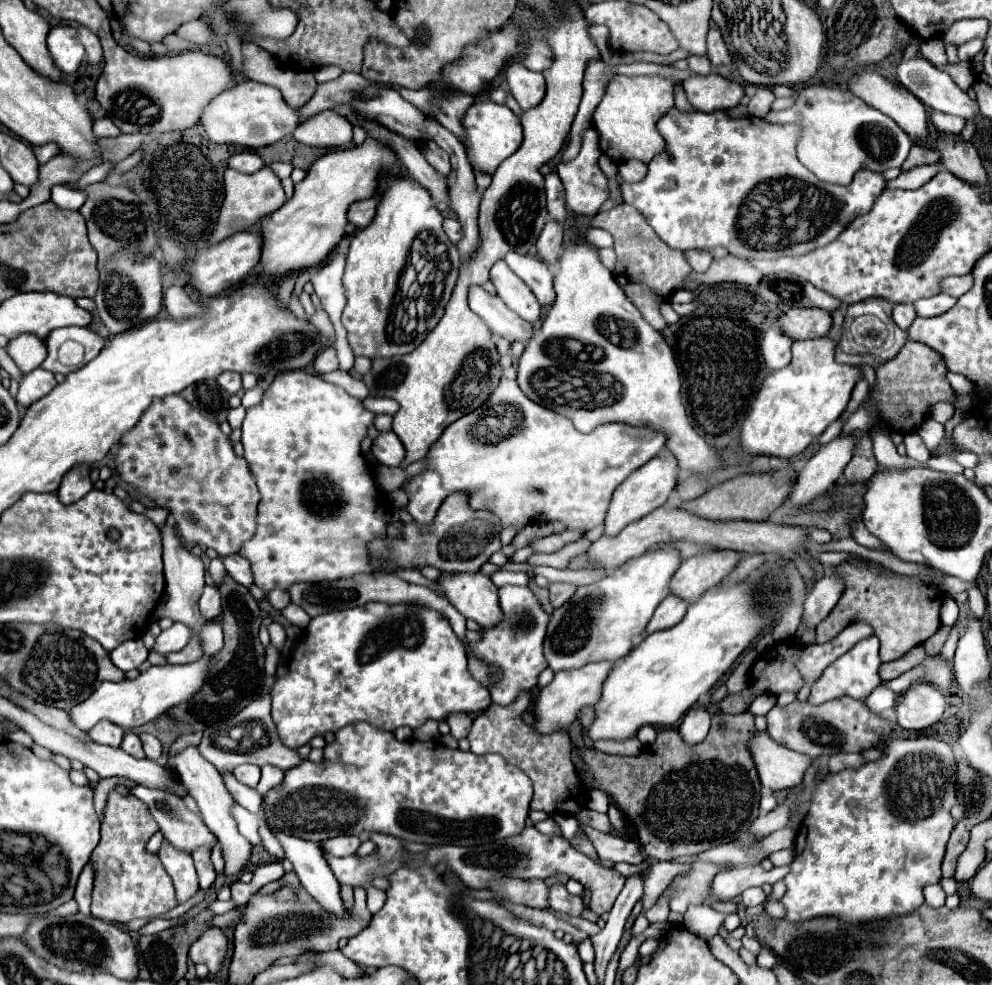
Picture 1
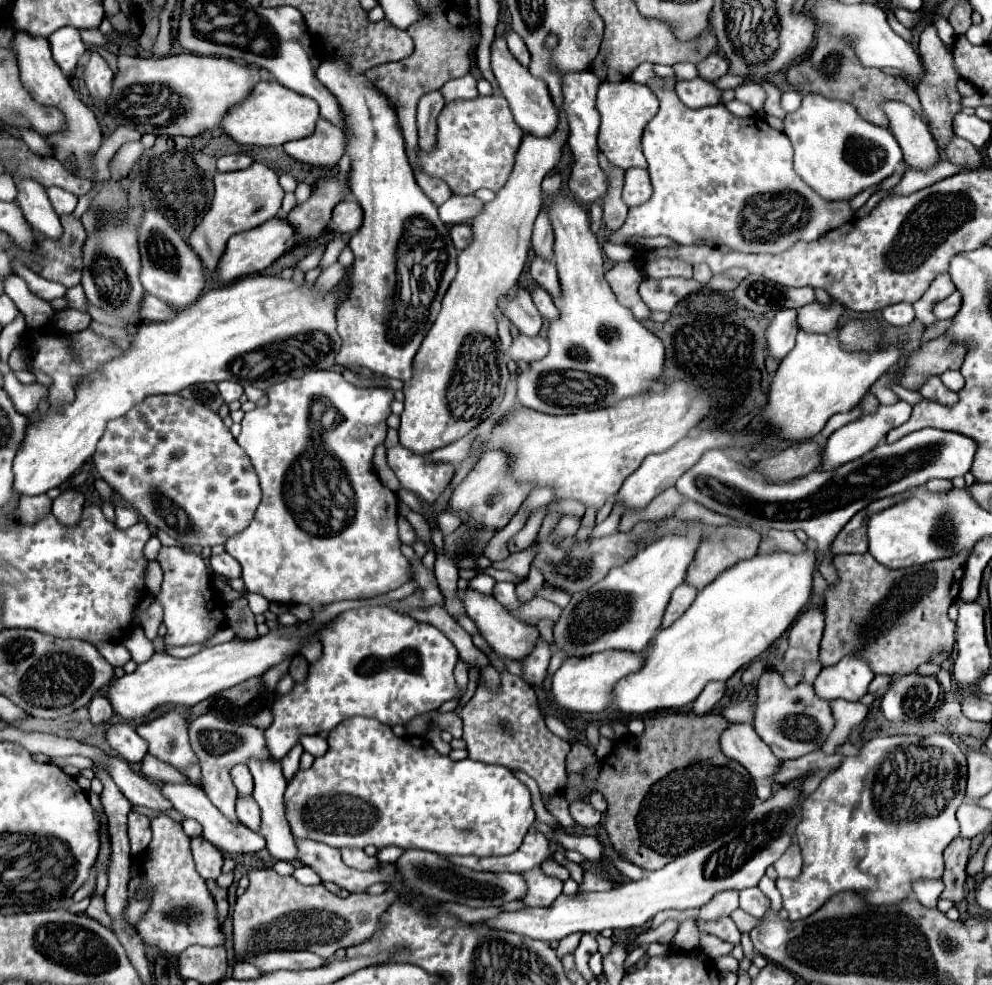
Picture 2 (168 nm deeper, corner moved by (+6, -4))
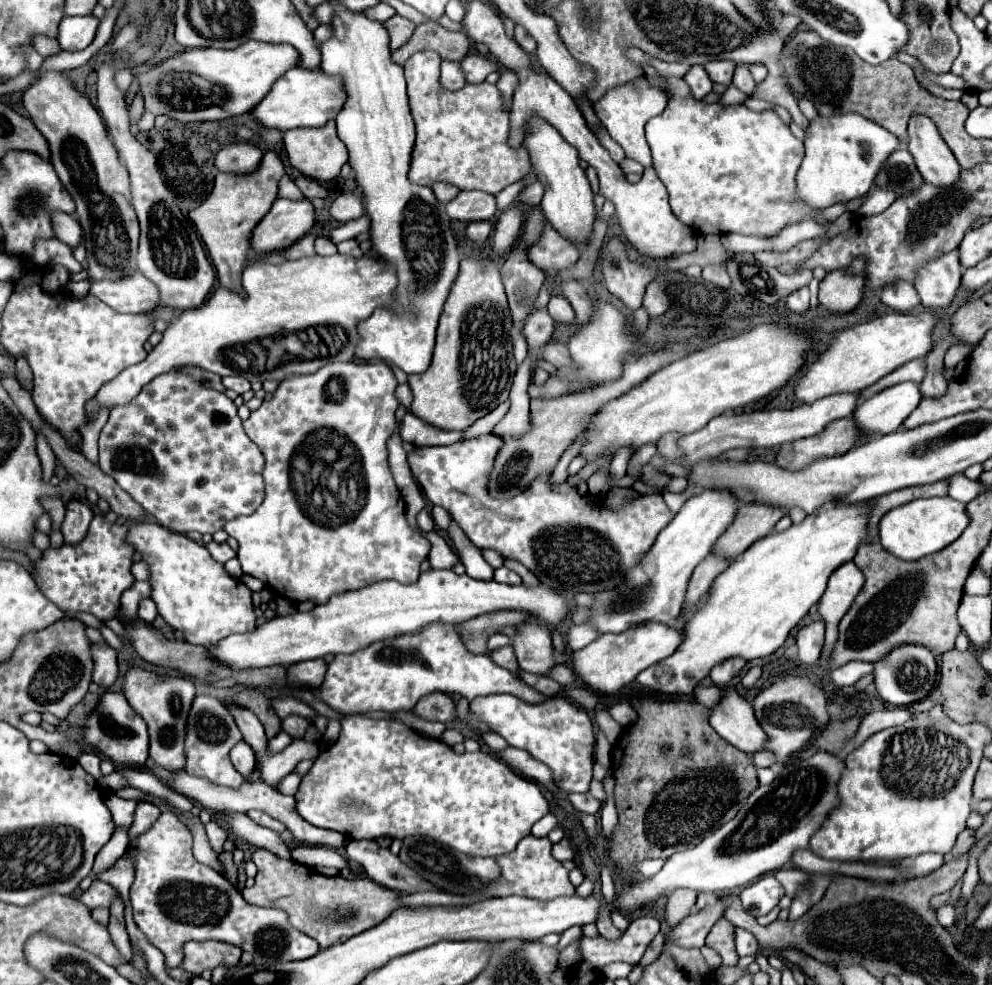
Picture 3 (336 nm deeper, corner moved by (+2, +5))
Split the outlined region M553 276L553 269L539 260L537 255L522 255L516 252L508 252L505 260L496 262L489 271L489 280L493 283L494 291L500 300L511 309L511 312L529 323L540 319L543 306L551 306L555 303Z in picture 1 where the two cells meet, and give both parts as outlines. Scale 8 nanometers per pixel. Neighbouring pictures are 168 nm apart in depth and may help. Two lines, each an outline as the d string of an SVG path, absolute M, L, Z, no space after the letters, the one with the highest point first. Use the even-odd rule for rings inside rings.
M508 252L505 261L508 268L530 286L540 305L551 306L555 303L554 271L549 265L535 254L522 255L516 252Z
M505 260L498 261L491 267L489 280L493 283L495 293L511 312L529 323L540 319L543 306L532 294L530 286L508 268Z

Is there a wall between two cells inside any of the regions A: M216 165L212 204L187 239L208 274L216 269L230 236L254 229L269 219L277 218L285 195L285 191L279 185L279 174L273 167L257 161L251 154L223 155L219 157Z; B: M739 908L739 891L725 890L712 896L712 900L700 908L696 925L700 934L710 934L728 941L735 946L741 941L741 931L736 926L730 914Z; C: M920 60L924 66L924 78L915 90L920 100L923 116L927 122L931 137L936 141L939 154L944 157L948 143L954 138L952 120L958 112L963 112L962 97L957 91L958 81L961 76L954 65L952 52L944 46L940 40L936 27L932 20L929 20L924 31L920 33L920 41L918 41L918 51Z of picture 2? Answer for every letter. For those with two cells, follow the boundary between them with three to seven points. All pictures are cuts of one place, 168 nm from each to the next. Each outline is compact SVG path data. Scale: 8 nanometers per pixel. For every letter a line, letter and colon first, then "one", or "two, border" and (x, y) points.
A: two, border (256, 159), (246, 168), (217, 172)
B: two, border (728, 916), (722, 916), (717, 919), (698, 920)
C: one

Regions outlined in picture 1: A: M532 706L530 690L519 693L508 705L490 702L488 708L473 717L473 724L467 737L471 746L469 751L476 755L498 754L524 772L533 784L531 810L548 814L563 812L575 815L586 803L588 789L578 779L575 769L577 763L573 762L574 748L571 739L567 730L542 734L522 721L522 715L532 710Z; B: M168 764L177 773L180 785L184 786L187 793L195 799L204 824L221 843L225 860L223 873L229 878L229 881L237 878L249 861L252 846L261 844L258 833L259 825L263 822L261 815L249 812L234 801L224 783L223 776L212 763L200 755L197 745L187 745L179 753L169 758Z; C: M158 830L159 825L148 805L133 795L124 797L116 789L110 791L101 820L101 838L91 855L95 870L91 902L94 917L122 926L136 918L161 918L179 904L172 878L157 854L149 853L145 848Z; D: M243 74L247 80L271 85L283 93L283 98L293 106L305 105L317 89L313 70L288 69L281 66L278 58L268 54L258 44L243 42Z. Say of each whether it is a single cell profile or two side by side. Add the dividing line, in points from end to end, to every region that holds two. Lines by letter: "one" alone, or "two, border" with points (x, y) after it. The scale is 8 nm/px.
A: one
B: two, border (235, 802), (230, 807), (230, 814), (235, 821), (237, 830), (252, 845)
C: one
D: one

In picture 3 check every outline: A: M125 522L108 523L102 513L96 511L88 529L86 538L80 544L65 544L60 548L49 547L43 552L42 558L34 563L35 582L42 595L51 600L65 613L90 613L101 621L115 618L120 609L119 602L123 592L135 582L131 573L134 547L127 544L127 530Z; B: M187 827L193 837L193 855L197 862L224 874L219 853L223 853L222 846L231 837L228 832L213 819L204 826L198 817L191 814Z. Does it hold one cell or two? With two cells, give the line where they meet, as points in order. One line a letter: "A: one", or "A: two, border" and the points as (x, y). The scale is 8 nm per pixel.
A: one
B: two, border (205, 826), (206, 838), (210, 846), (218, 853)

